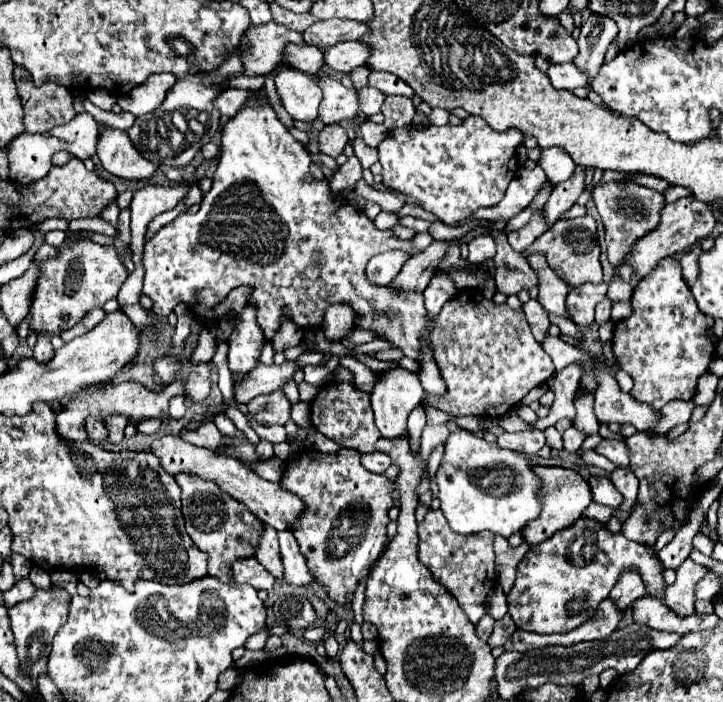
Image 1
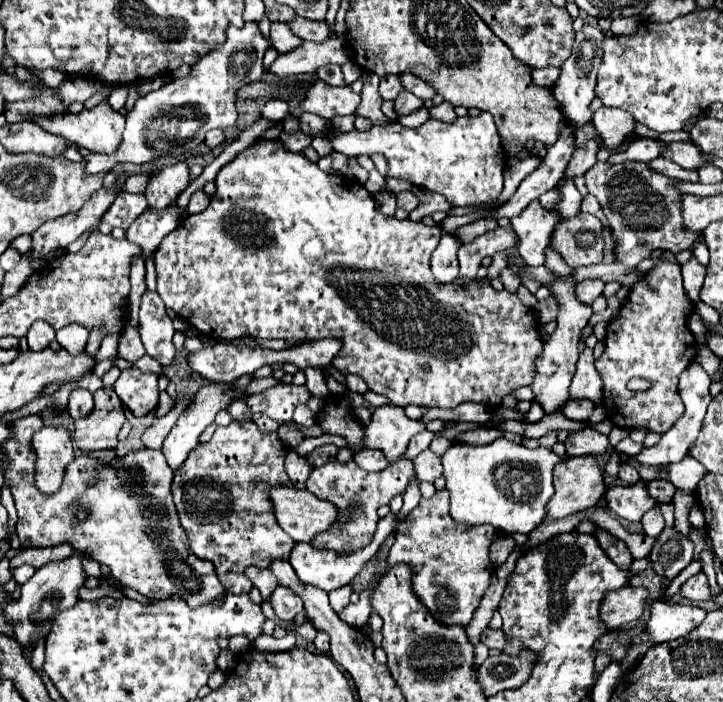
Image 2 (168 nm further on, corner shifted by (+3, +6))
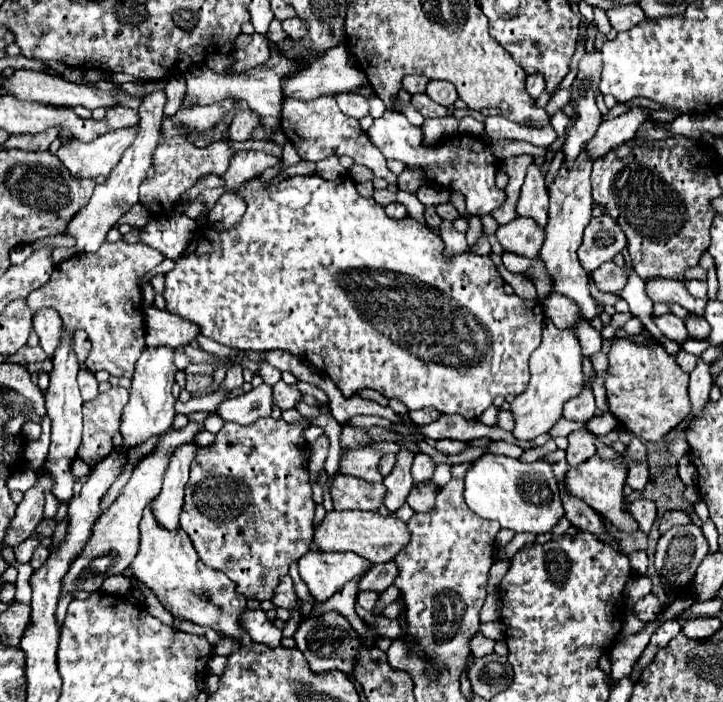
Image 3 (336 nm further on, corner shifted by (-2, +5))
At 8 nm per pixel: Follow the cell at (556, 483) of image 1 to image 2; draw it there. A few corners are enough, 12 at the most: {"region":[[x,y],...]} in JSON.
{"region":[[595,457],[553,469],[549,519],[597,505],[605,491]]}

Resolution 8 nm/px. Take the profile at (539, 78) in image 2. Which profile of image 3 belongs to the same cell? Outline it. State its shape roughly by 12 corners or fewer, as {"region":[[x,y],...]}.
{"region":[[542,76],[526,78],[526,92],[534,100],[544,92]]}

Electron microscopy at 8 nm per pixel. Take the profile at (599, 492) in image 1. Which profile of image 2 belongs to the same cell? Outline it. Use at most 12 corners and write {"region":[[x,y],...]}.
{"region":[[645,481],[609,485],[605,501],[611,513],[629,521],[657,505],[649,501]]}

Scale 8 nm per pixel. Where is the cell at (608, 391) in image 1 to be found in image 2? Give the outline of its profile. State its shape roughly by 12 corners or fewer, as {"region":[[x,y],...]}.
{"region":[[589,399],[569,401],[563,415],[569,419],[585,421],[595,411]]}

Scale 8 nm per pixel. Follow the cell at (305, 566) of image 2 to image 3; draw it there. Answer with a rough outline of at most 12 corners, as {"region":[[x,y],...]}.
{"region":[[308,552],[298,566],[316,604],[372,568],[354,552]]}

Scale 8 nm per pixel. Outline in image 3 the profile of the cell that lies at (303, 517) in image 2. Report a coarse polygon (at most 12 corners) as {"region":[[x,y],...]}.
{"region":[[330,512],[316,544],[350,550],[372,564],[394,560],[410,542],[394,514]]}

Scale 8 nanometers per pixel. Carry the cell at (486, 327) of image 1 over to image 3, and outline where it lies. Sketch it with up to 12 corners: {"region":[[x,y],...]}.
{"region":[[292,176],[198,228],[166,312],[344,398],[476,420],[542,304]]}

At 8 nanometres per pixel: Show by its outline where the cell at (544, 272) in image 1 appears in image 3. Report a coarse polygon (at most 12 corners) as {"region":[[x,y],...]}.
{"region":[[528,166],[518,214],[546,226],[548,196],[544,174]]}

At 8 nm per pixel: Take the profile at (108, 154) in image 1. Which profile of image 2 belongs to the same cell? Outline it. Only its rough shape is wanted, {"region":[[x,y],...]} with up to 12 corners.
{"region":[[107,101],[77,113],[35,119],[49,133],[113,155],[125,117]]}

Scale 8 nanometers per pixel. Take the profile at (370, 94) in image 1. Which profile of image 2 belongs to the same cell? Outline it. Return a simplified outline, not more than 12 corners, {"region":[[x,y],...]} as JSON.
{"region":[[399,75],[381,77],[379,95],[395,99],[401,89]]}

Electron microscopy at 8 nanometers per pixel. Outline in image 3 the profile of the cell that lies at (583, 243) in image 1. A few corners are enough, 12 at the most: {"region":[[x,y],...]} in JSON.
{"region":[[608,214],[592,218],[578,248],[592,272],[624,250],[626,234]]}

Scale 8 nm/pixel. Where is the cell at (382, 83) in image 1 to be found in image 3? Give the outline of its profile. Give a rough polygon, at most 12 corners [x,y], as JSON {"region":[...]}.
{"region":[[432,80],[426,88],[432,100],[452,108],[458,100],[454,84]]}

